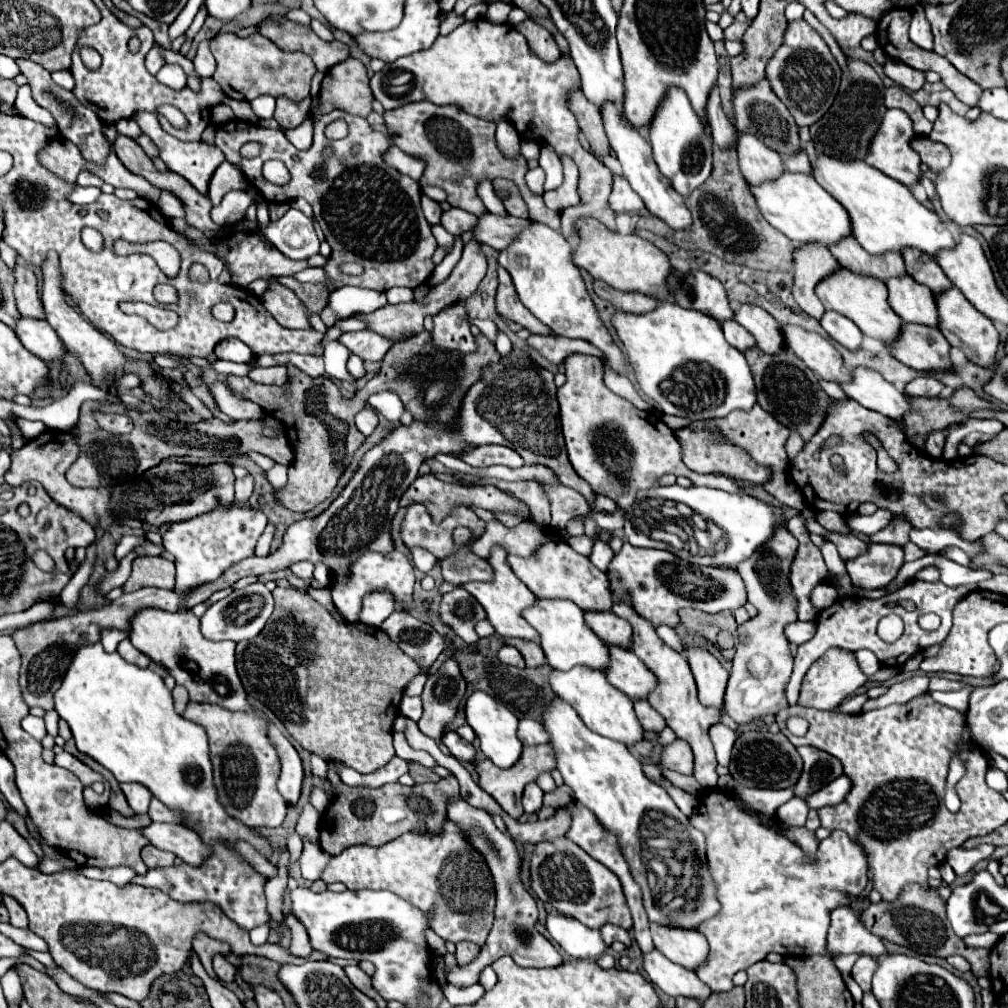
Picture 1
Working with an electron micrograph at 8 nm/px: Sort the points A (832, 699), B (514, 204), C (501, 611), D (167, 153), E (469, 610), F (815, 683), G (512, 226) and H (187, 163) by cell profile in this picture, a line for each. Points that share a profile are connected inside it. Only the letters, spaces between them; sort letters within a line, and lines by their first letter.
A F
B
C
D H
E
G

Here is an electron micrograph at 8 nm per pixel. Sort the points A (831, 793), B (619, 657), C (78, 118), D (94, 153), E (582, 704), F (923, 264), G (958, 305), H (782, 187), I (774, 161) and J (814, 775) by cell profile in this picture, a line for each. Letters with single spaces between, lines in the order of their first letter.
A
B
C D
E
F
G
H
I
J

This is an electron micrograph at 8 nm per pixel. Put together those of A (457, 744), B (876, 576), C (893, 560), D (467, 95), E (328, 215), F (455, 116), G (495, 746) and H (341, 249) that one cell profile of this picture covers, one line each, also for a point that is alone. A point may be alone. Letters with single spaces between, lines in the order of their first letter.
A
B C
D
E H
F
G

